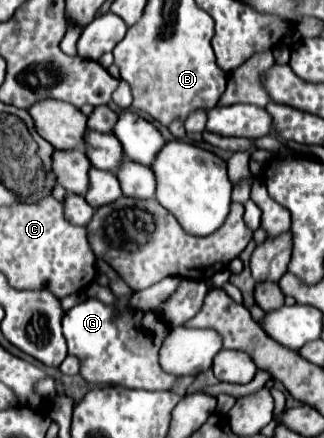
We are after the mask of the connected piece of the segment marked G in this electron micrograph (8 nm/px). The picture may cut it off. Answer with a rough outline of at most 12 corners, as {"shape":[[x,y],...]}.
{"shape":[[130,295],[64,313],[68,353],[88,383],[170,391],[170,335]]}

